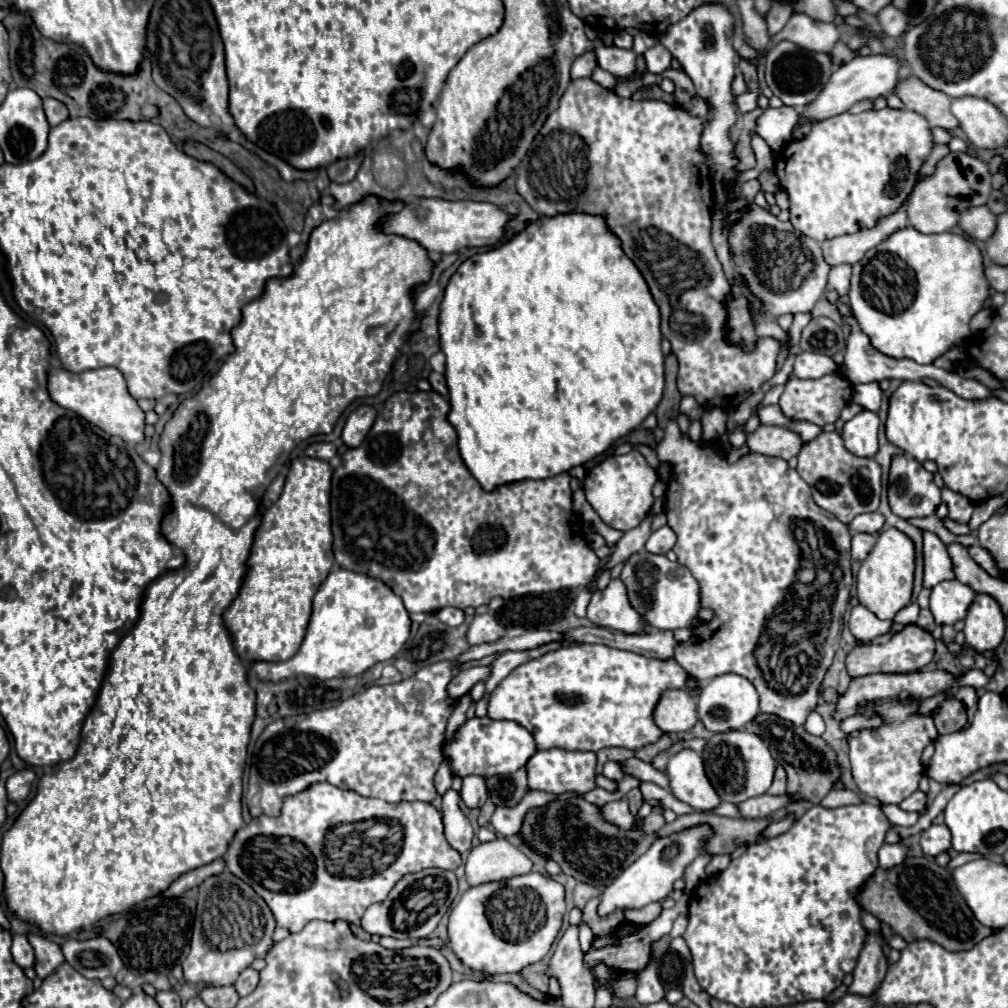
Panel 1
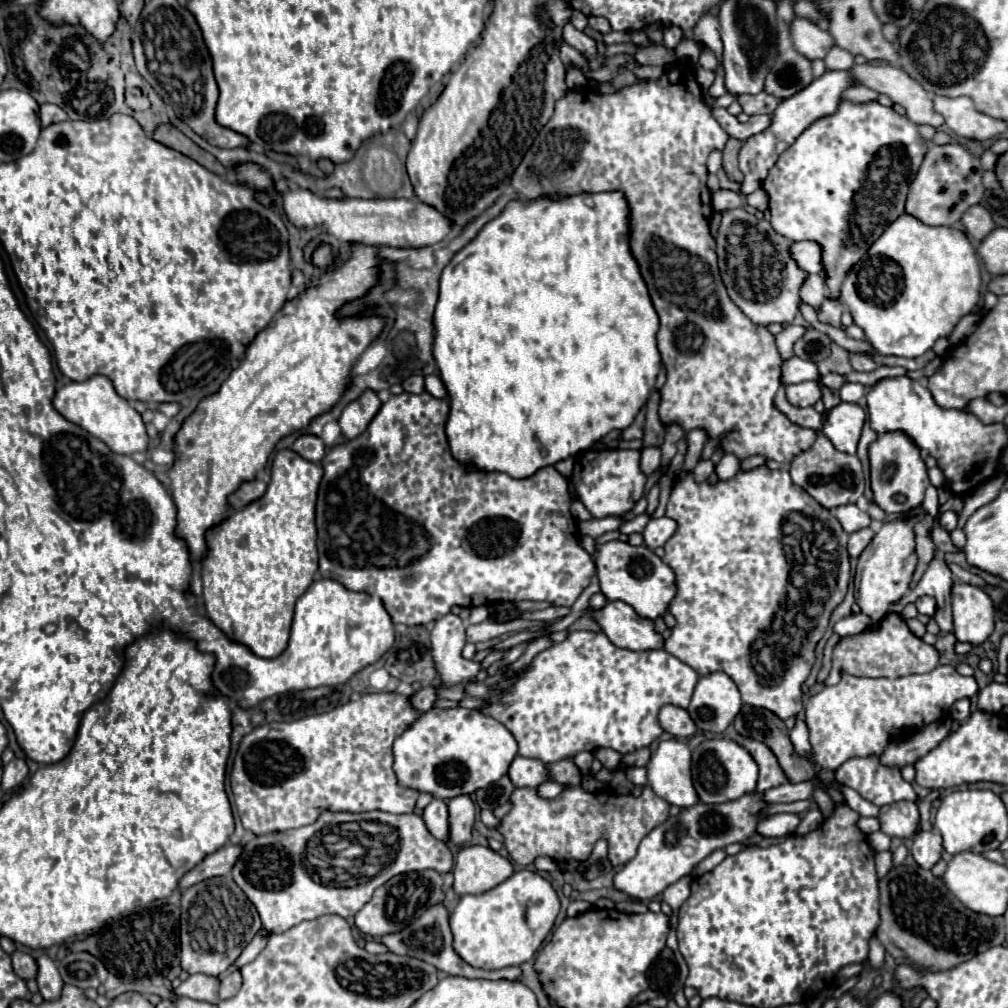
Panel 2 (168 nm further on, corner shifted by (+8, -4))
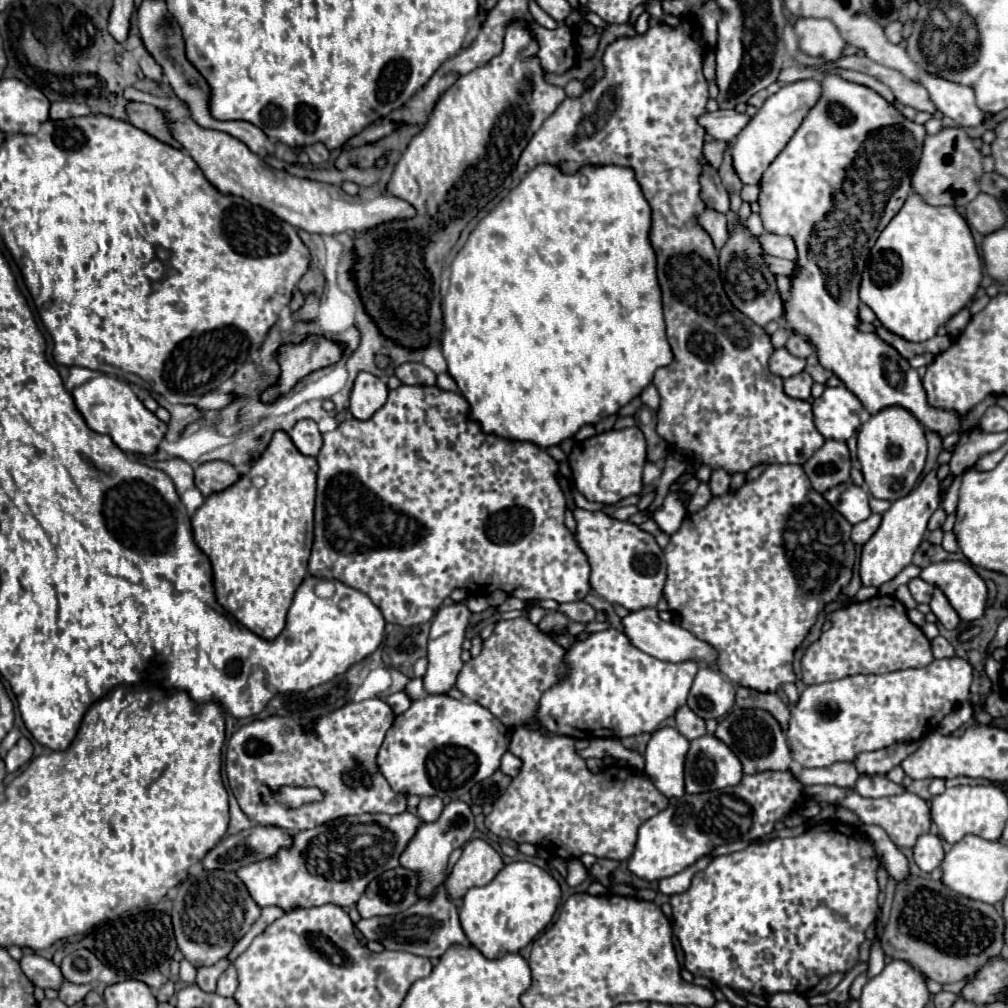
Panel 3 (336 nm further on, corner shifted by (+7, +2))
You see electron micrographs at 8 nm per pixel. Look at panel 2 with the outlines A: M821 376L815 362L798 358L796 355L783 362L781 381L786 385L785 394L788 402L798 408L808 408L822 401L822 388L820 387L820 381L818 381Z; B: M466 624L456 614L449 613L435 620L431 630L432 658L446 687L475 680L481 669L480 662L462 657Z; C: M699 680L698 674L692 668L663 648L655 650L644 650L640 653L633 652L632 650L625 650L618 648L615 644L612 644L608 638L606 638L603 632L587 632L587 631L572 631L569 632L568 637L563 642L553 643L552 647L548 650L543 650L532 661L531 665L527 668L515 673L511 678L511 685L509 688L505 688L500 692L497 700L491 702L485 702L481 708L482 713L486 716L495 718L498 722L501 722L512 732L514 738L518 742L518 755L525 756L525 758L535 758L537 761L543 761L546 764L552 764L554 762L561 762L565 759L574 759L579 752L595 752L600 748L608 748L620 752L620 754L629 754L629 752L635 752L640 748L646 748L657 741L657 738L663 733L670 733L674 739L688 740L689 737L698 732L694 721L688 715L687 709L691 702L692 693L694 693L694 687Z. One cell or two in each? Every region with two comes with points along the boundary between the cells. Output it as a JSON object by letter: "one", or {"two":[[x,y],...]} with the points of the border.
{"A":{"two":[[817,380],[809,379],[786,385]]},"B":"one","C":{"two":[[686,709],[679,705],[665,704],[656,716],[657,722],[664,731]]}}

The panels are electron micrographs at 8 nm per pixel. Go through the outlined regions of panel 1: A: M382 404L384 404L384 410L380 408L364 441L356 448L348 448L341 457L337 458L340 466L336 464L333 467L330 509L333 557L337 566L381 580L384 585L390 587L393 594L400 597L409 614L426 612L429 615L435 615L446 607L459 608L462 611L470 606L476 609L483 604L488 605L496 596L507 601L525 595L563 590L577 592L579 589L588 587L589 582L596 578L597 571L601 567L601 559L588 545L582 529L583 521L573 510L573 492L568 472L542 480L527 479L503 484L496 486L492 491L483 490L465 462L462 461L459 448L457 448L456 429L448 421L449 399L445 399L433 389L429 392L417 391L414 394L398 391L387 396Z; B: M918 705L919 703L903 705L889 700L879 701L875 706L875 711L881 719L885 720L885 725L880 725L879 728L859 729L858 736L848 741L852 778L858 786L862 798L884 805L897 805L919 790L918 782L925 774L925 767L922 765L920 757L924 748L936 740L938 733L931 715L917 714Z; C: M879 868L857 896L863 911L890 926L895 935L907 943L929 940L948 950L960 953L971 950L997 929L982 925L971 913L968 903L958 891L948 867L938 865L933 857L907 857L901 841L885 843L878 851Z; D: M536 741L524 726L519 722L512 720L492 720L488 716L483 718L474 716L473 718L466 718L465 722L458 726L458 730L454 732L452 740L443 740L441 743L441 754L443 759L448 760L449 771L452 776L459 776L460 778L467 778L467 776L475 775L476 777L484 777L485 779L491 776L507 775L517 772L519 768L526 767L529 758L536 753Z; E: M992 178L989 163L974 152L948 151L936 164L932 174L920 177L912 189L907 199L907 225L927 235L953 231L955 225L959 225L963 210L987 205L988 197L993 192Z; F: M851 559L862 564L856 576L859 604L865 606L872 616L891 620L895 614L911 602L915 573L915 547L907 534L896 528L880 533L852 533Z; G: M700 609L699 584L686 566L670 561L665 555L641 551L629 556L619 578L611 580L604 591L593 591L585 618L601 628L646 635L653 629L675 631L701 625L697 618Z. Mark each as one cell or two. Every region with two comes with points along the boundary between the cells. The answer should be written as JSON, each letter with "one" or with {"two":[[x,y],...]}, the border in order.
{"A":"one","B":"one","C":{"two":[[907,857],[893,866],[879,867]]},"D":"one","E":"one","F":{"two":[[879,533],[867,555],[861,561]]},"G":{"two":[[619,576],[619,580],[625,587],[629,602],[653,628]]}}

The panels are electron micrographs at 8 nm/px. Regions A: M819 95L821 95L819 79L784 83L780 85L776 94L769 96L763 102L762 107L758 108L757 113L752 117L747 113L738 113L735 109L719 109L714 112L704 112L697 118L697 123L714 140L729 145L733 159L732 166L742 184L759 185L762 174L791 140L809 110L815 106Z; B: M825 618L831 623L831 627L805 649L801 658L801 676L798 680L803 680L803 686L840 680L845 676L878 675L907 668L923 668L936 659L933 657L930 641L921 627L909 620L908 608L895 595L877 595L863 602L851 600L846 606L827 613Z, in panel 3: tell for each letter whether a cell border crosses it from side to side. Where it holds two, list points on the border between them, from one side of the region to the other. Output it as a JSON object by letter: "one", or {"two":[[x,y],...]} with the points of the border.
{"A":{"two":[[750,117],[739,131],[730,144]]},"B":"one"}

